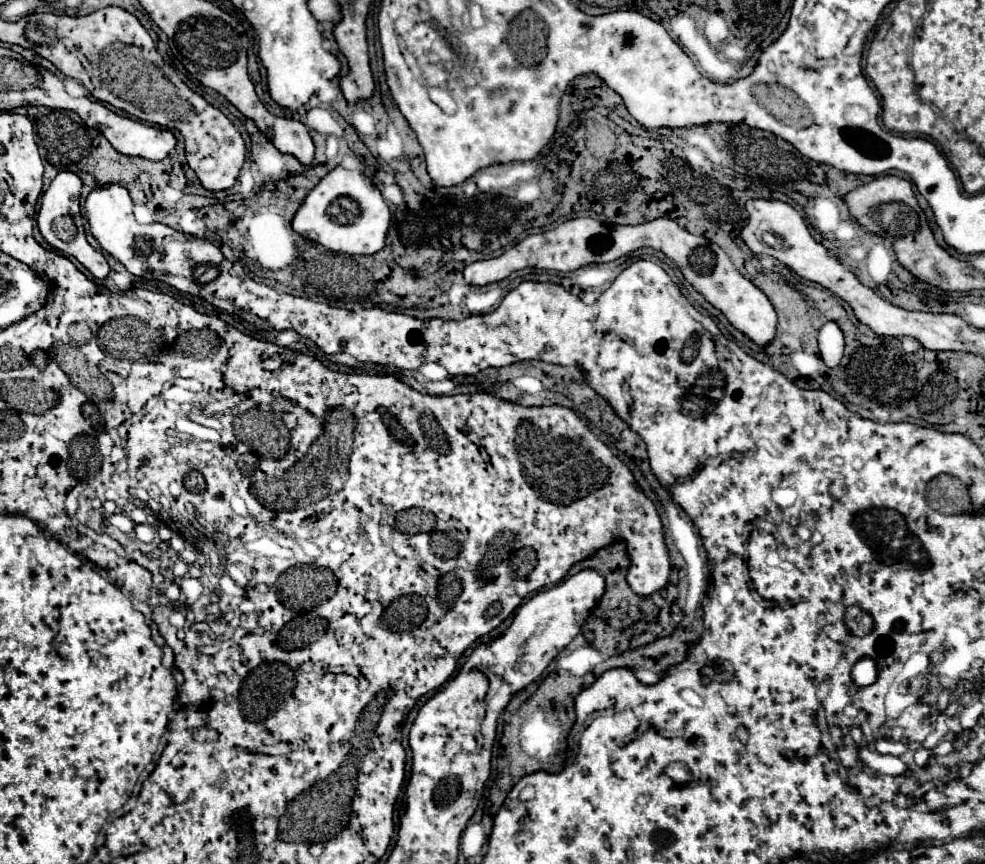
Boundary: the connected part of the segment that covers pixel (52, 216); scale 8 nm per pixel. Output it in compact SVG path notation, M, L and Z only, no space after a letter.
M61 171L49 185L49 189L41 197L41 207L37 213L37 227L45 241L65 257L75 257L95 279L103 281L109 273L109 263L103 253L95 251L87 239L85 239L85 229L83 229L83 219L81 219L81 205L79 205L79 195L81 195L81 179L71 173L71 171Z

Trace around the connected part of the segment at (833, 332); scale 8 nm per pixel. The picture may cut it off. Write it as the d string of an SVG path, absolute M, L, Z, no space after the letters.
M827 321L819 331L819 353L827 367L837 367L845 351L843 331L835 321Z

